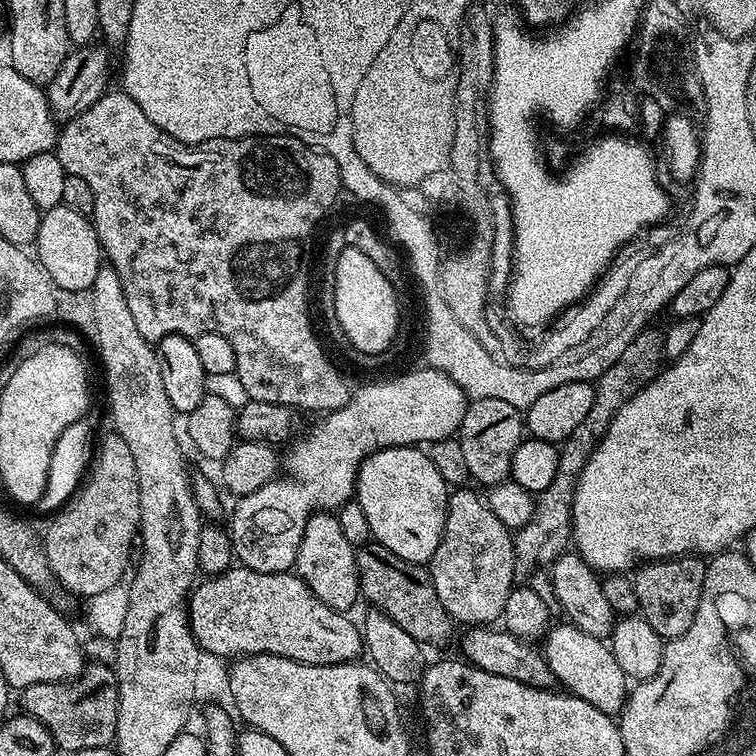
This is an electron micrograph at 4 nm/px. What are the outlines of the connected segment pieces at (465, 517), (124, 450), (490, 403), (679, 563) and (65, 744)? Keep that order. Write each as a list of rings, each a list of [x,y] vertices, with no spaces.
[[[460,486],[449,495],[448,509],[446,510],[446,526],[442,530],[442,538],[438,542],[438,550],[434,550],[432,559],[430,561],[430,571],[432,574],[432,581],[434,582],[434,590],[438,590],[438,598],[442,598],[442,606],[447,610],[448,615],[452,617],[453,621],[459,622],[464,626],[488,626],[493,622],[499,621],[504,615],[504,607],[506,606],[506,598],[511,594],[514,581],[512,579],[518,576],[516,570],[516,549],[514,547],[514,536],[506,525],[504,525],[498,518],[498,514],[494,514],[494,510],[489,506],[487,499],[483,495],[480,496],[476,492],[471,492],[471,487]]]
[[[110,434],[104,441],[99,441],[95,449],[91,467],[83,479],[83,483],[42,532],[42,543],[46,562],[50,566],[55,583],[60,583],[68,592],[76,596],[89,598],[101,594],[115,584],[121,583],[124,571],[128,568],[128,559],[132,556],[132,539],[137,539],[140,531],[138,471],[135,470],[133,455],[126,442],[117,434]]]
[[[502,398],[472,400],[458,433],[469,477],[483,486],[505,483],[512,475],[514,452],[525,438],[526,420],[521,409],[502,402]]]
[[[696,554],[649,560],[635,569],[634,587],[640,603],[639,615],[650,622],[650,626],[654,626],[654,630],[666,642],[690,630],[690,622],[694,622],[694,614],[698,614],[698,602],[702,598],[702,582],[706,582],[707,569],[707,563]]]
[[[79,683],[35,684],[23,689],[23,711],[34,717],[49,731],[55,740],[55,747],[71,754],[83,748],[107,748],[116,739],[117,689],[92,688],[80,696]]]

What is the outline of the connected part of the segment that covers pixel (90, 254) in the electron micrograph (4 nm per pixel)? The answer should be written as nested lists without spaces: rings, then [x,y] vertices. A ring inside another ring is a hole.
[[[65,204],[47,209],[40,218],[34,256],[57,289],[88,292],[102,265],[102,249],[100,239],[96,237],[95,224]]]

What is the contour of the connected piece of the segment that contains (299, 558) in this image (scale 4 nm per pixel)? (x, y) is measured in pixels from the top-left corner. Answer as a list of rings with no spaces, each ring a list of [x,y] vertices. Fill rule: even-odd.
[[[328,510],[313,512],[306,522],[306,530],[302,534],[302,542],[298,546],[294,571],[301,576],[326,602],[326,606],[348,610],[355,602],[356,596],[361,595],[360,573],[356,571],[356,548],[350,542],[346,542],[346,534],[342,534],[342,526],[338,526],[338,518]]]

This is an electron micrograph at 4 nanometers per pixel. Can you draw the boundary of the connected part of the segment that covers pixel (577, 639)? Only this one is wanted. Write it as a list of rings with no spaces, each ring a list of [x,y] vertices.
[[[571,622],[563,623],[557,628],[556,625],[549,627],[542,640],[542,651],[555,683],[590,702],[590,706],[615,717],[624,708],[630,691],[630,681],[622,666],[618,666],[618,658],[614,658],[611,647],[605,641],[590,638],[590,634],[578,630]]]

